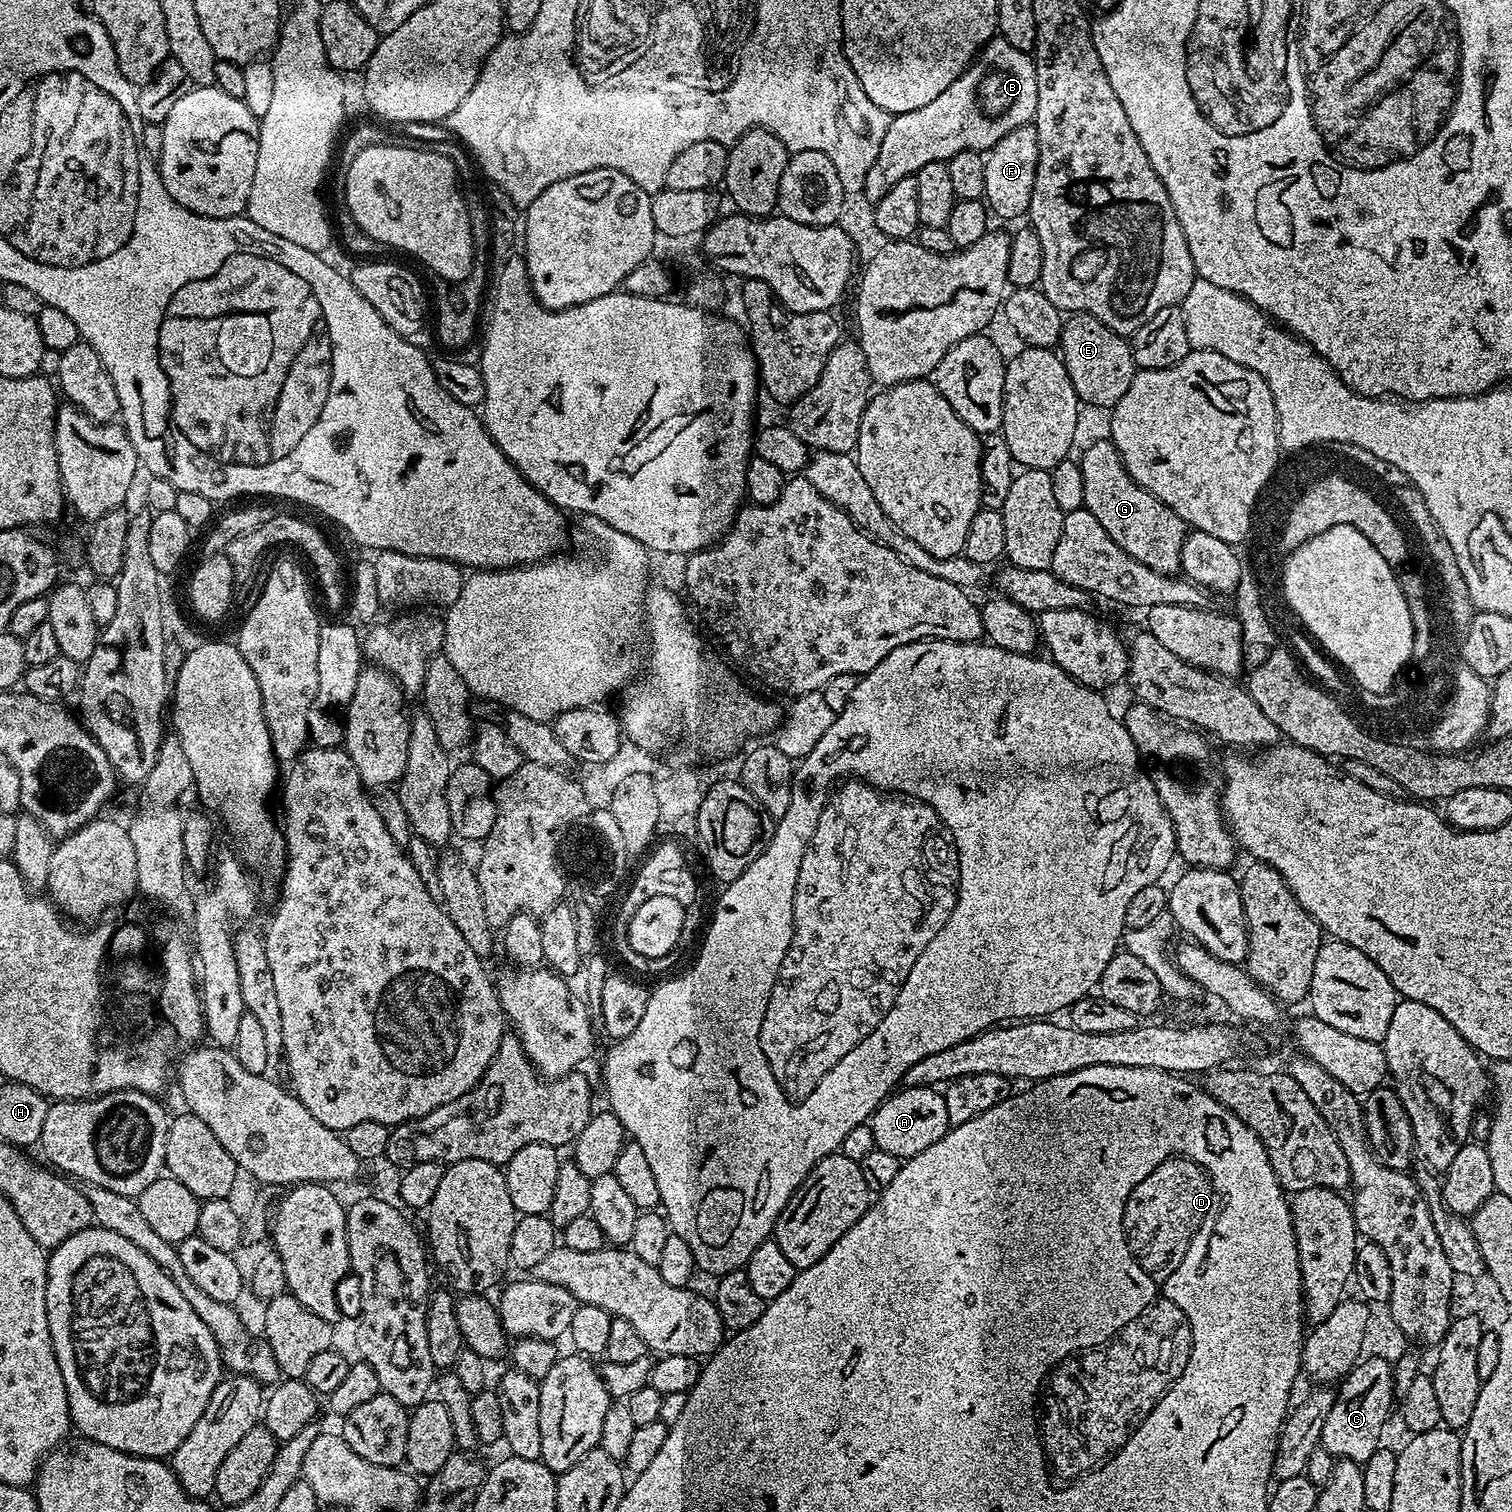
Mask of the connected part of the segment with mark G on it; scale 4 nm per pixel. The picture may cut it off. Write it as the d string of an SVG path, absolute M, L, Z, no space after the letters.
M1111 439L1096 442L1085 452L1079 453L1078 463L1082 470L1082 482L1086 482L1086 498L1084 507L1098 518L1102 530L1130 554L1130 558L1138 558L1142 566L1150 566L1163 576L1175 576L1180 572L1182 546L1188 537L1189 527L1170 506L1166 506L1154 494L1150 494L1142 486L1130 478L1118 450Z

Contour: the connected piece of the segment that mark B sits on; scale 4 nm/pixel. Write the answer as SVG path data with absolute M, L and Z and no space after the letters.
M993 38L980 49L975 60L968 69L958 77L934 102L926 102L918 110L898 112L892 116L890 126L886 130L886 138L882 138L882 147L878 150L878 158L874 158L874 166L866 170L864 194L869 205L876 205L879 200L886 198L887 192L902 178L915 176L926 162L948 161L951 156L962 150L974 150L987 153L1010 130L1031 125L1036 119L1038 110L1038 74L1035 59L1029 53L1018 50L1018 46L1010 46L1010 42Z

